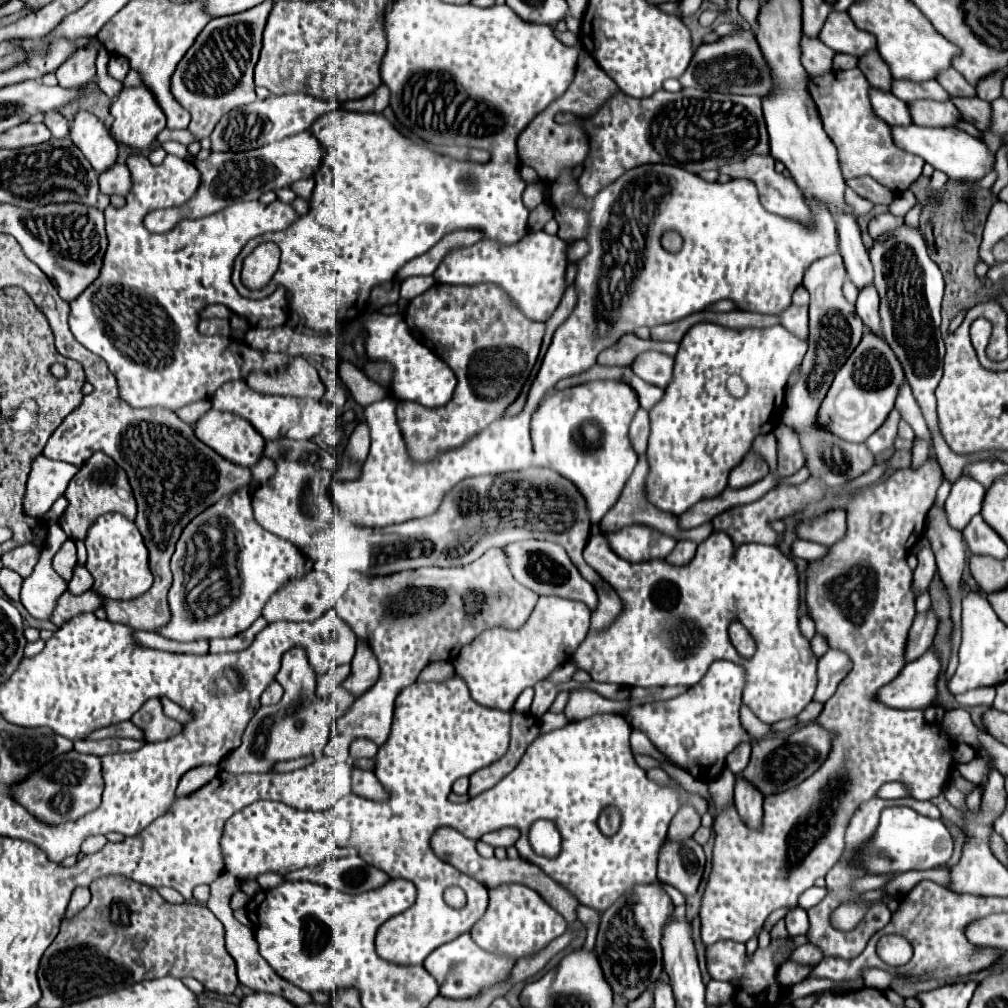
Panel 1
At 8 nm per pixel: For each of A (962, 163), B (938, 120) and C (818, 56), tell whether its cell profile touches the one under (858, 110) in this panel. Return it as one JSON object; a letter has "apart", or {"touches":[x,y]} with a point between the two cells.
{"A":{"touches":[904,148]},"B":"apart","C":{"touches":[822,75]}}

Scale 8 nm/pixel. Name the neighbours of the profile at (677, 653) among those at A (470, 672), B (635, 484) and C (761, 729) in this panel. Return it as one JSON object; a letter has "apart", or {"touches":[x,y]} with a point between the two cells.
{"A":{"touches":[580,644]},"B":{"touches":[706,538]},"C":{"touches":[755,715]}}

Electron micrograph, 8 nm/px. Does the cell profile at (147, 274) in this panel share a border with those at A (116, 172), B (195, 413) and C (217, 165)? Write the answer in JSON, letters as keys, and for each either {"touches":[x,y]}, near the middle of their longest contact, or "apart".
{"A":{"touches":[131,178]},"B":{"touches":[188,404]},"C":{"touches":[215,212]}}

